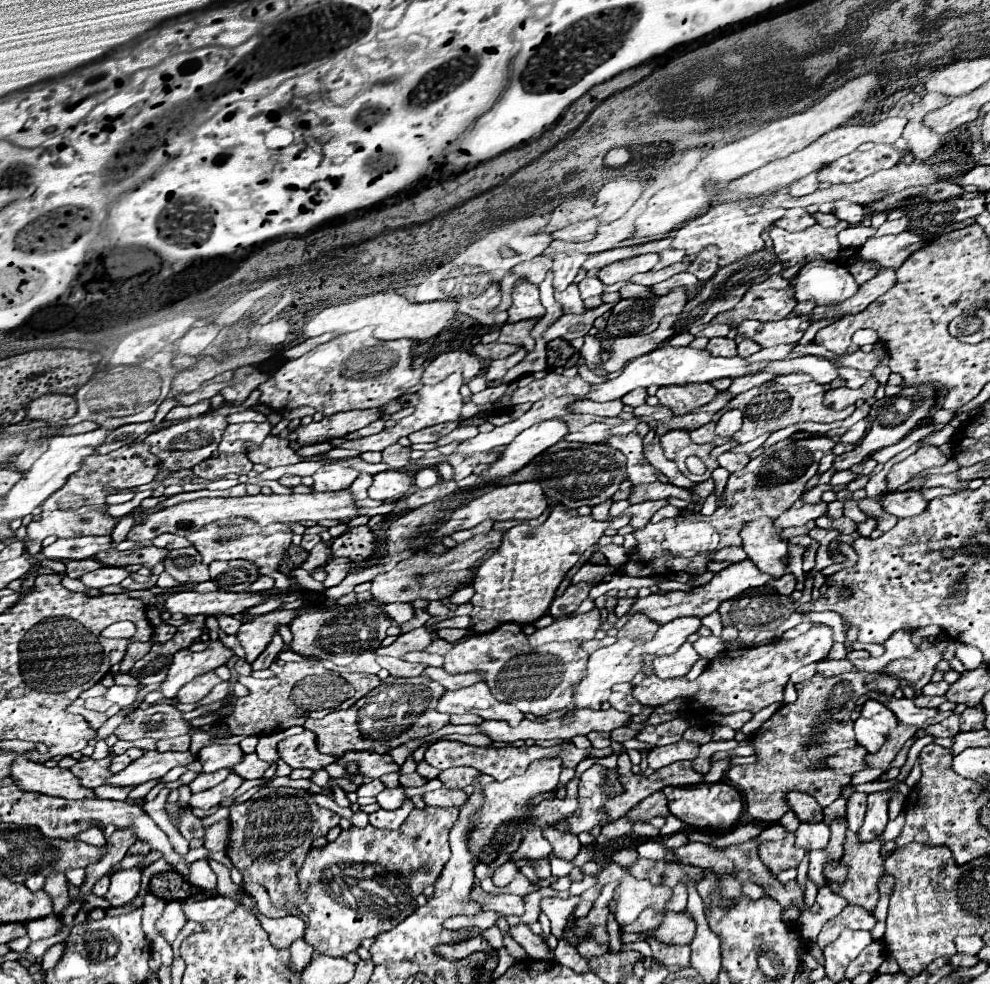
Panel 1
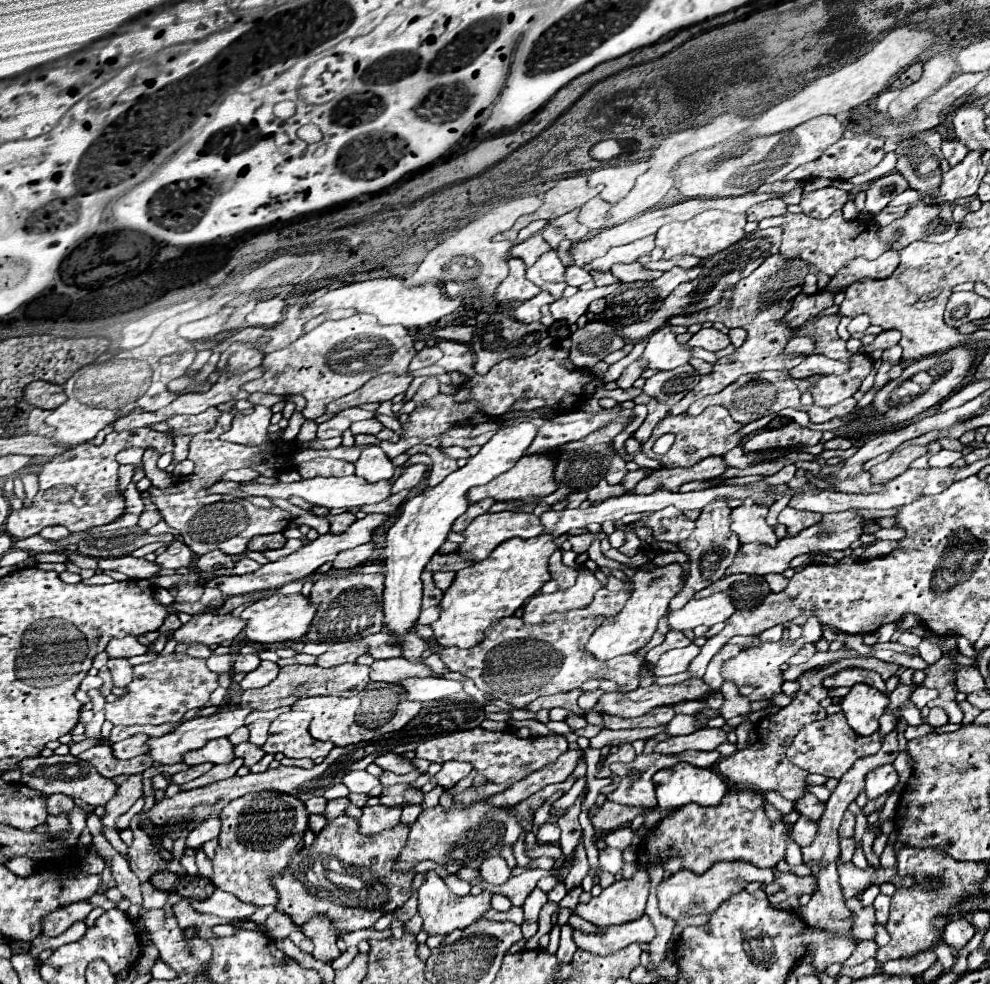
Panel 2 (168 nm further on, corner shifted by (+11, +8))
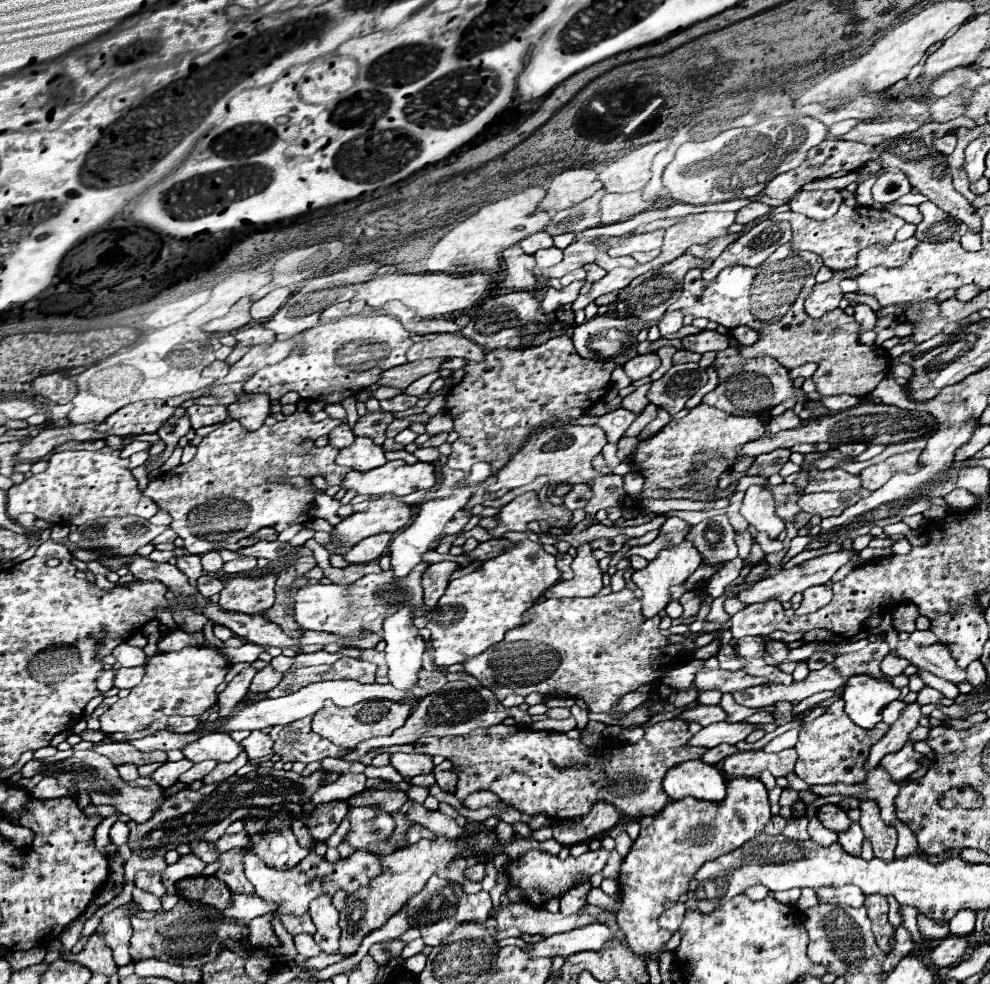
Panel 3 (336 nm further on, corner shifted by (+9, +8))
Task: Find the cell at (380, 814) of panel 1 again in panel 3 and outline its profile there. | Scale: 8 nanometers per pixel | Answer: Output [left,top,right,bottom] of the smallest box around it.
[344,808,394,850]

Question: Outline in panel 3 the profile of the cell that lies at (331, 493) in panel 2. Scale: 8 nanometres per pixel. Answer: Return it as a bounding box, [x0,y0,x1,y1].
[342,460,436,496]

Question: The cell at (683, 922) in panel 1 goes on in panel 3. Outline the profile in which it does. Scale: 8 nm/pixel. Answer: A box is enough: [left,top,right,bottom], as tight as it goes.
[528,922,614,958]

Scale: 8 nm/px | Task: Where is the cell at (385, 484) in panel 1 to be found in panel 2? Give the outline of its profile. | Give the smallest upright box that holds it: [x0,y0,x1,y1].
[354,446,394,484]

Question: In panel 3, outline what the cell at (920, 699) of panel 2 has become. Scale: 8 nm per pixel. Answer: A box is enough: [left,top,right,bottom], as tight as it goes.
[918,686,954,706]

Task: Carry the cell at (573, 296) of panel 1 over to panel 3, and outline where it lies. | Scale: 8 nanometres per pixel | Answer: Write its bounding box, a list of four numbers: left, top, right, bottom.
[534,246,562,268]

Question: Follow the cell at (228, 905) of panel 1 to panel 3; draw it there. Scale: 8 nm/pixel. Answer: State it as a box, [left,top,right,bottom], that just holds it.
[222,894,276,922]

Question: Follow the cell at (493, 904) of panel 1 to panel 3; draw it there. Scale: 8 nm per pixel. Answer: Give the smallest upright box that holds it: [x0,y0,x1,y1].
[408,874,492,946]

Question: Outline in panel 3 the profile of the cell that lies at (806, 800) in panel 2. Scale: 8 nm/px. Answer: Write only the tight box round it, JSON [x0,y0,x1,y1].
[818,804,852,832]

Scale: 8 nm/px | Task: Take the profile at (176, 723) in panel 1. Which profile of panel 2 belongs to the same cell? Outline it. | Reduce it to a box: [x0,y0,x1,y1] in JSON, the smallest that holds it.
[104,656,218,726]

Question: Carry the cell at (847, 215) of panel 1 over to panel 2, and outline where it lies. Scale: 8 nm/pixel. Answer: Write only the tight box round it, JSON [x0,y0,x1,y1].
[800,188,848,218]

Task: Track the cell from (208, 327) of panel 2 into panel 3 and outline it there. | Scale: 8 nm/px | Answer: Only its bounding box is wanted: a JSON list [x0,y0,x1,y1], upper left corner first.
[204,296,252,334]

